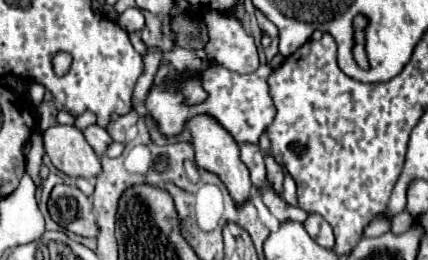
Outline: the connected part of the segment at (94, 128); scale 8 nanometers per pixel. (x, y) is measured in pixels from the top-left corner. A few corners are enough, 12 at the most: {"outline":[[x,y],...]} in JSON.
{"outline":[[100,125],[84,129],[86,141],[98,155],[112,143]]}

